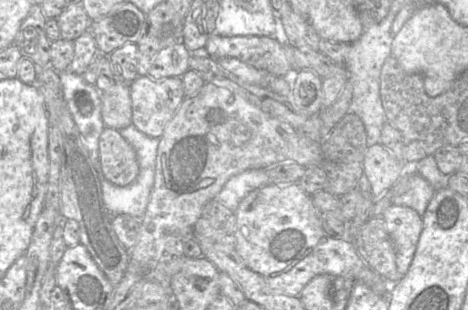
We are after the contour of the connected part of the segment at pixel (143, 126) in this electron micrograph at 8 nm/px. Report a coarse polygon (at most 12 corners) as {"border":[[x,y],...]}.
{"border":[[137,76],[132,124],[160,138],[185,98],[182,78]]}

